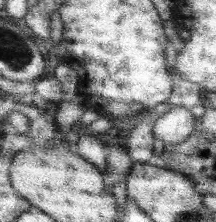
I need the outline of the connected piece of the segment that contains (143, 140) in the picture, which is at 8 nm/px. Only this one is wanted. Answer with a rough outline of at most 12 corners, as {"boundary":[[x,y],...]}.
{"boundary":[[167,103],[154,106],[131,128],[122,147],[132,164],[153,157],[151,126]]}

